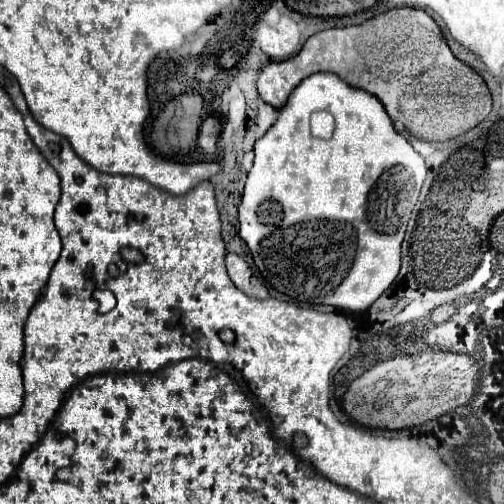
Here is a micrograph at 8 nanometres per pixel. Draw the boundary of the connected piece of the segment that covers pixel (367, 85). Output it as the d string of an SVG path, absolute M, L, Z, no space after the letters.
M394 8L360 26L332 28L310 36L296 56L272 62L260 72L258 94L280 110L290 92L316 72L332 72L352 88L370 92L384 104L392 122L402 122L420 140L444 142L460 136L478 126L492 110L482 76L454 58L438 24L414 8Z

